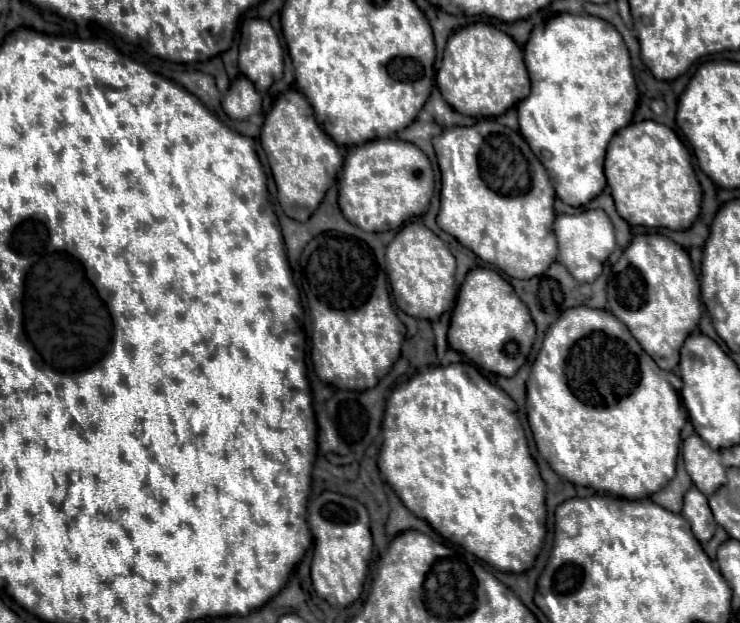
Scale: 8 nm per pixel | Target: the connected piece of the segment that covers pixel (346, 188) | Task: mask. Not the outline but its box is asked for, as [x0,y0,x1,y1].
[338,140,434,232]

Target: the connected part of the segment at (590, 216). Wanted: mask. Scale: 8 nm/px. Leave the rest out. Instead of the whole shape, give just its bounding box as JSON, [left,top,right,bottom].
[554,210,616,282]

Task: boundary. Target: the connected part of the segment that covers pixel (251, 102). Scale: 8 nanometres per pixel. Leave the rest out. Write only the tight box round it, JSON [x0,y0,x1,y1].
[222,76,262,120]

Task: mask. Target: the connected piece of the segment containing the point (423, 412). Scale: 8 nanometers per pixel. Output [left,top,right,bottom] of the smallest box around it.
[378,362,546,574]

